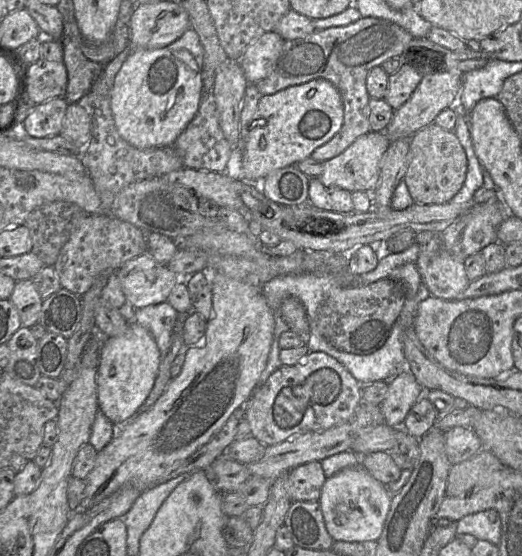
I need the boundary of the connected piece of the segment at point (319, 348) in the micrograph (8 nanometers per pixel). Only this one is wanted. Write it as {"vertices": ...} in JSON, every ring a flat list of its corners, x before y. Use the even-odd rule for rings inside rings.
{"vertices":[[424,285,420,286,419,292,411,298,408,298,398,321,394,324,391,333,385,344,377,351,370,354,353,354,336,349,315,329,311,329,306,337,306,346,312,352,325,352,339,361,361,384,367,385,379,380,389,381,400,372,406,371,406,359,403,352,402,334,408,327,414,326,418,306,425,298,429,296,429,291]]}

